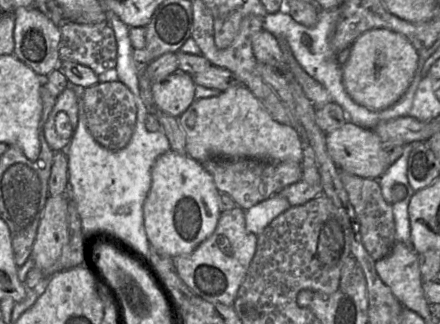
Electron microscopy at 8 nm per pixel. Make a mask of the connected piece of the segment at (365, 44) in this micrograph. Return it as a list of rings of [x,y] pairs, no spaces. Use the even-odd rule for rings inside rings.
[[[377,28],[360,35],[350,46],[350,56],[342,65],[346,92],[357,104],[381,111],[395,104],[409,88],[418,69],[419,54],[402,34]]]

